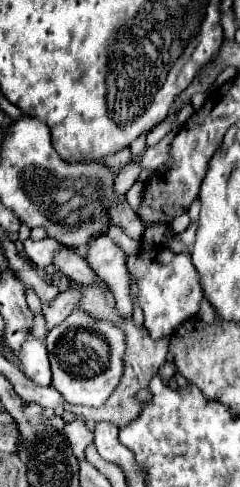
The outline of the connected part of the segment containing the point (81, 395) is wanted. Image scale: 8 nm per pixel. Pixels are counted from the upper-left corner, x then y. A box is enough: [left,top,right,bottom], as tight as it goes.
[47,309,125,407]

